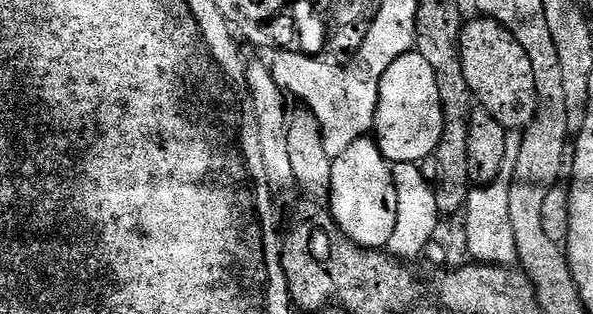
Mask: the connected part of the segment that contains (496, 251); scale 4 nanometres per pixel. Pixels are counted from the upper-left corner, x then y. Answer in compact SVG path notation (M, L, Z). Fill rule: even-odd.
M508 128L504 149L503 165L495 181L474 188L468 197L463 220L466 225L469 256L472 260L493 266L514 266L517 263L518 245L512 232L510 210L511 178L515 173L515 164L519 159L520 146L524 132L520 128Z

